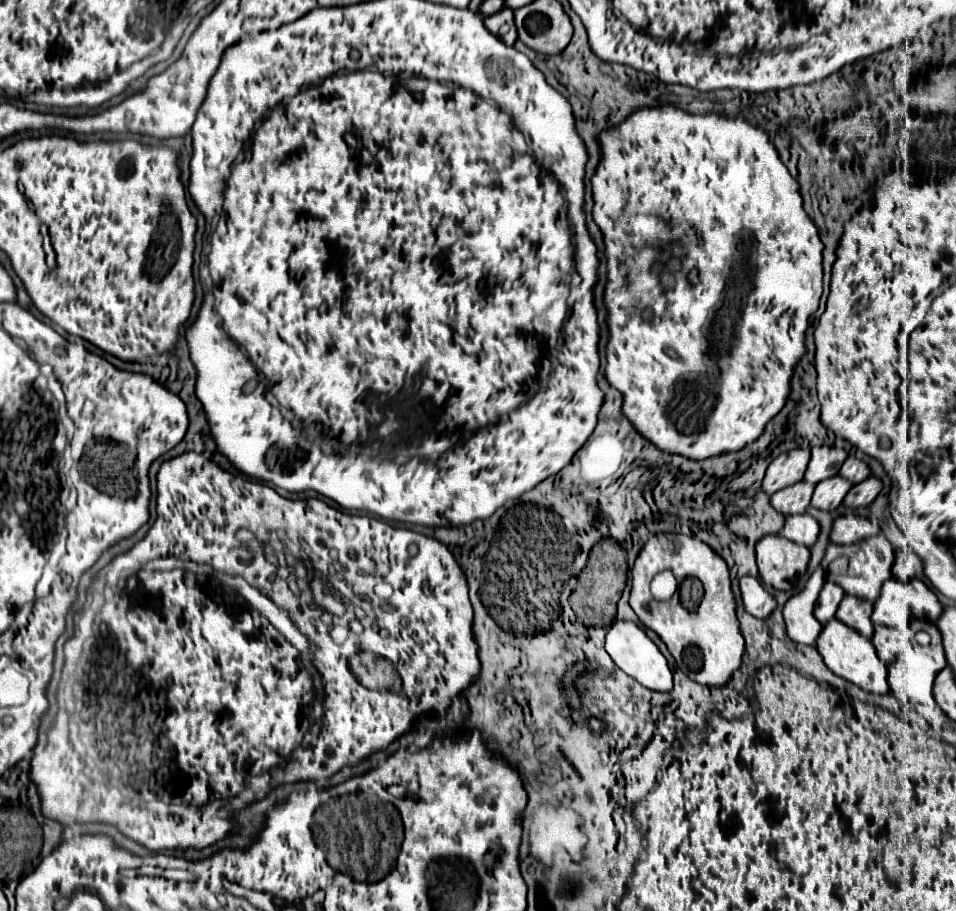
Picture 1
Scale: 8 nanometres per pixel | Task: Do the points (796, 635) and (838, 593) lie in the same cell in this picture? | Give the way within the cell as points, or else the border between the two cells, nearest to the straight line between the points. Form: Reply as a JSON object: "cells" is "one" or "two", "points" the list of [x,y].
{"cells":"two","points":[[824,626],[815,617],[814,610],[821,589],[823,589],[823,585],[826,582]]}

